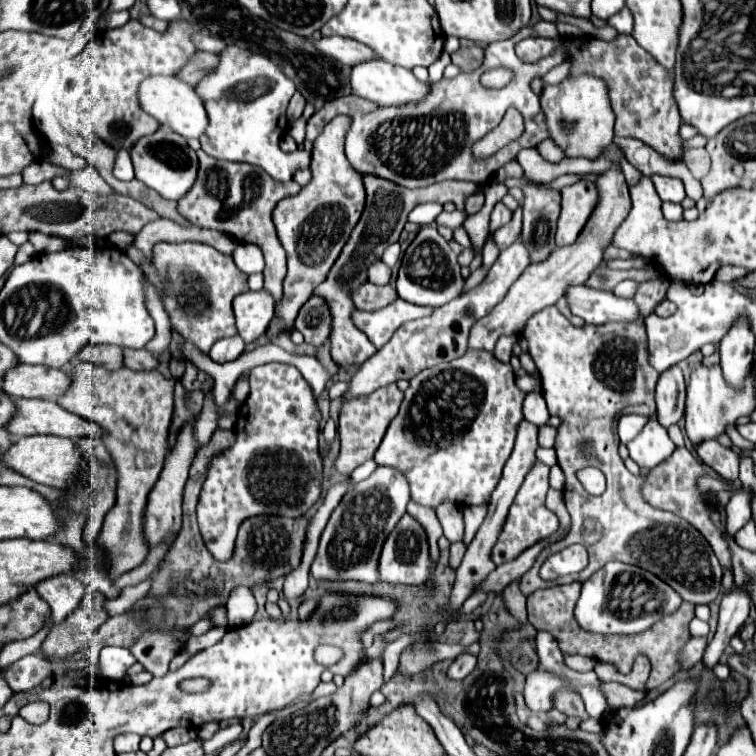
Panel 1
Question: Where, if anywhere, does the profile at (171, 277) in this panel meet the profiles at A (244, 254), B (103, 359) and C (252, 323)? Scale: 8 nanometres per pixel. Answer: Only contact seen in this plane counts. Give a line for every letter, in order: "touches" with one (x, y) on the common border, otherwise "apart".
A: touches (237, 266)
B: apart
C: touches (233, 311)

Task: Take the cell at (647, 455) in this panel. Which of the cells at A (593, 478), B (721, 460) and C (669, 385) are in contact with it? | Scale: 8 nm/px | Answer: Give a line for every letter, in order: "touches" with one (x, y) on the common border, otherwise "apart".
A: apart
B: apart
C: touches (662, 424)

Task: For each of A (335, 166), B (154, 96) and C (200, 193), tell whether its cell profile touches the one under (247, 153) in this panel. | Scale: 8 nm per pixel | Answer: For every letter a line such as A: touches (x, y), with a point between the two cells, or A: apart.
A: touches (310, 160)
B: touches (204, 109)
C: touches (248, 163)

